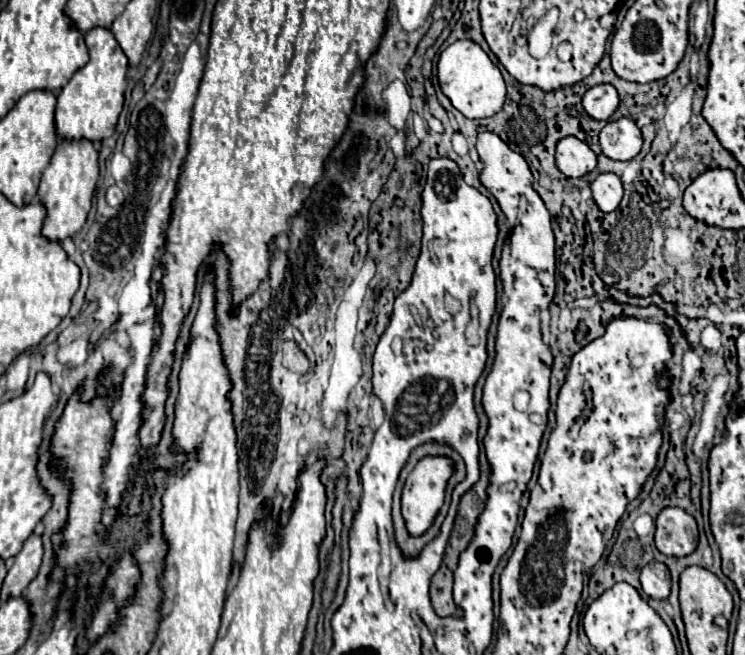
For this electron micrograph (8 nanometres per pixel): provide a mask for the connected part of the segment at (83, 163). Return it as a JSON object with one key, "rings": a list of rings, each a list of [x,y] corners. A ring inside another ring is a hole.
{"rings":[[[60,139],[56,153],[52,155],[50,165],[42,173],[38,197],[46,205],[46,221],[44,221],[44,237],[48,239],[66,239],[76,235],[88,217],[92,207],[92,197],[98,181],[98,151],[88,139]]]}

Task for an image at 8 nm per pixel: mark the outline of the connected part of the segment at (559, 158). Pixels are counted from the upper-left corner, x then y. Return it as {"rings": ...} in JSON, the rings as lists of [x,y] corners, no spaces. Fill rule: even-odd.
{"rings":[[[564,137],[556,147],[556,167],[566,177],[584,177],[594,171],[596,155],[584,141],[576,137]]]}

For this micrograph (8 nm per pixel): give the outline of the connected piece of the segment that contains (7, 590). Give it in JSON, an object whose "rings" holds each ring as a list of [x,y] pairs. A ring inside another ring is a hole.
{"rings":[[[30,535],[22,551],[14,557],[14,563],[8,569],[8,575],[2,585],[2,601],[10,597],[20,597],[20,593],[26,591],[30,581],[34,581],[38,575],[38,569],[42,565],[42,555],[44,555],[42,537]]]}

